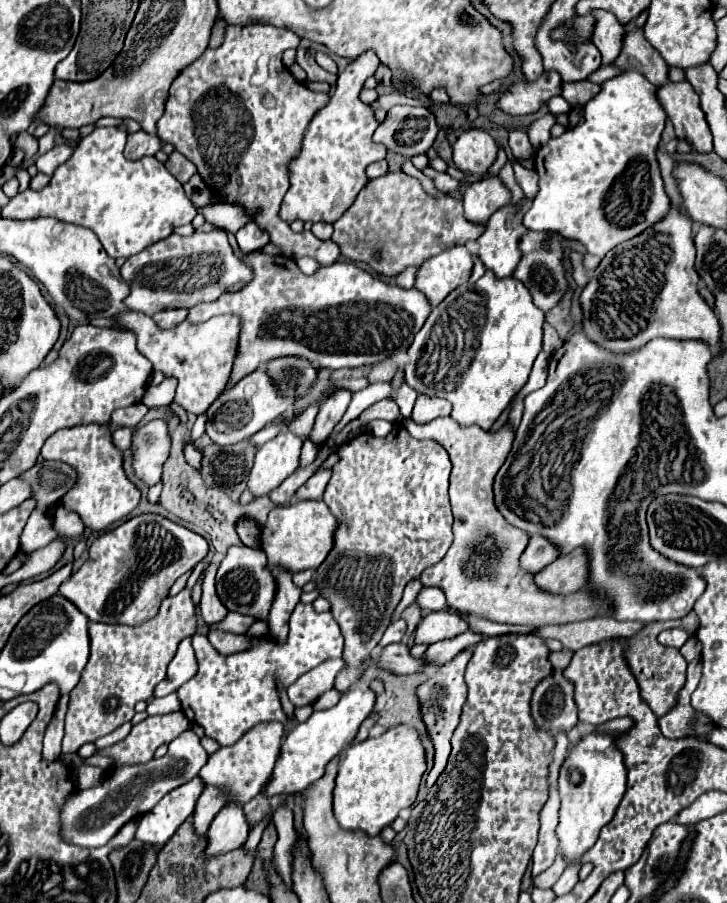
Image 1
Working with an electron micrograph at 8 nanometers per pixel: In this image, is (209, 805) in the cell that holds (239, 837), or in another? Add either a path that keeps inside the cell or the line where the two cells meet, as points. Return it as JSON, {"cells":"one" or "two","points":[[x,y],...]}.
{"cells":"two","points":[[205,837],[216,814],[226,806]]}

